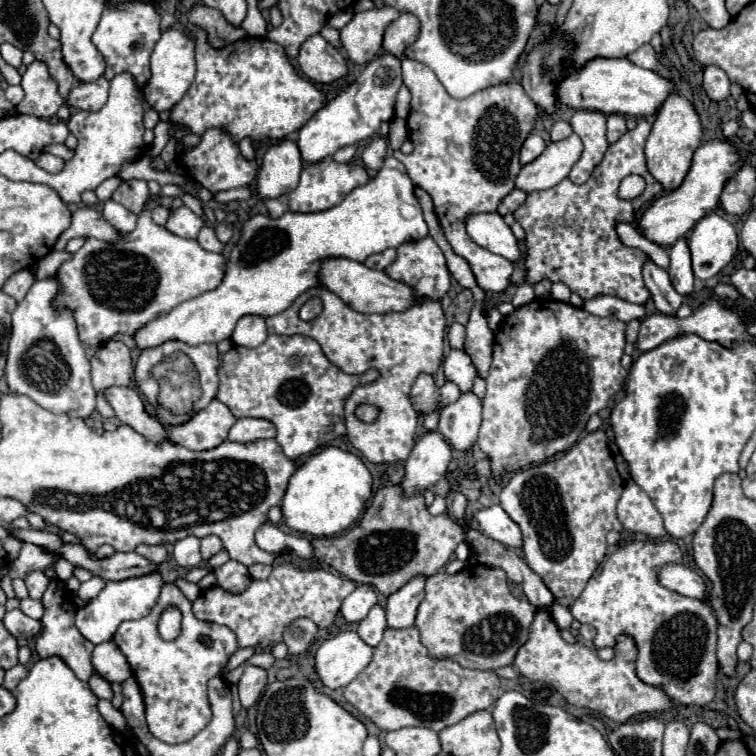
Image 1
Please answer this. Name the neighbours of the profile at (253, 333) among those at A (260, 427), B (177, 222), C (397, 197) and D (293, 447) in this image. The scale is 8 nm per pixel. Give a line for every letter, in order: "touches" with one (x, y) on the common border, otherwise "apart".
A: apart
B: apart
C: touches (244, 316)
D: touches (251, 347)

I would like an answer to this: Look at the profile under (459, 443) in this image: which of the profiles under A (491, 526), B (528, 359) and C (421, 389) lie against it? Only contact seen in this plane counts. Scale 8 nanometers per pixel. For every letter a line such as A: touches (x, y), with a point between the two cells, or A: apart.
A: apart
B: touches (480, 423)
C: touches (451, 403)

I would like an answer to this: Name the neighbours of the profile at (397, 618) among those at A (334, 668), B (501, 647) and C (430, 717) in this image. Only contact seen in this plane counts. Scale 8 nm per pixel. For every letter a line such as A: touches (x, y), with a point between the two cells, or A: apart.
A: apart
B: touches (420, 602)
C: touches (400, 628)

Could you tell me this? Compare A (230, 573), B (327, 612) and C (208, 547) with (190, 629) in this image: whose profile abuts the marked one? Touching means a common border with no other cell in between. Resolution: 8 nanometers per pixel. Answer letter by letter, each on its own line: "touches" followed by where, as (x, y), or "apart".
A: apart
B: touches (216, 623)
C: apart

